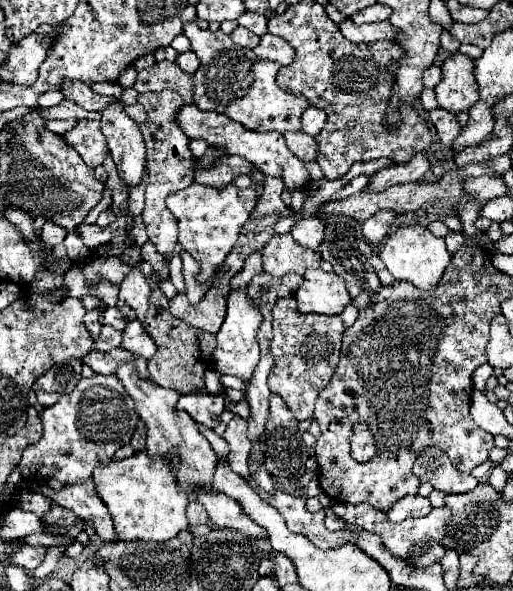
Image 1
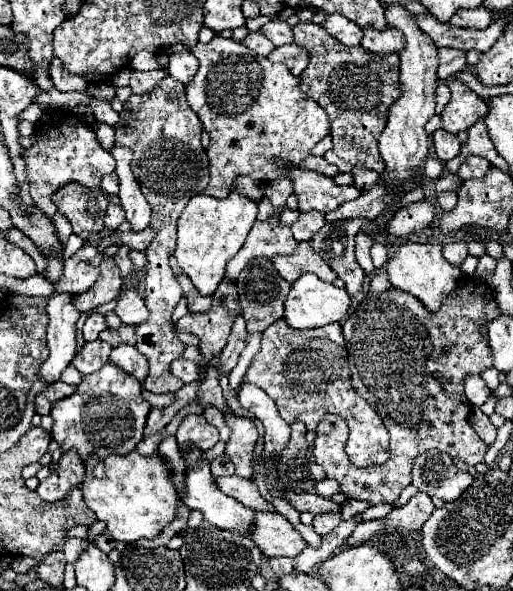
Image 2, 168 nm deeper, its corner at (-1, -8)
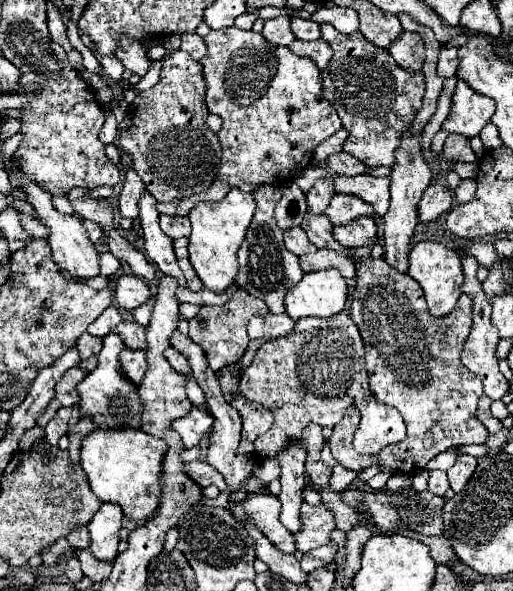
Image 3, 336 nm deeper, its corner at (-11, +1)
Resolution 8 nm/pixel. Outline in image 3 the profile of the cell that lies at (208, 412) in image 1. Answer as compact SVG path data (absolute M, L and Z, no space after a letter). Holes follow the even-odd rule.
M193 406L185 418L179 418L173 422L173 428L181 434L185 448L193 448L213 428L213 422L215 418L207 410Z

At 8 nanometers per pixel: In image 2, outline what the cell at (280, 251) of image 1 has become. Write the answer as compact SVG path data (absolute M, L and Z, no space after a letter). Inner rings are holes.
M307 241L299 243L295 255L273 257L273 263L275 263L279 275L283 279L287 279L289 283L295 283L307 271L315 273L319 279L329 281L329 283L333 283L337 279L337 273L317 253L311 251L311 247L309 247Z

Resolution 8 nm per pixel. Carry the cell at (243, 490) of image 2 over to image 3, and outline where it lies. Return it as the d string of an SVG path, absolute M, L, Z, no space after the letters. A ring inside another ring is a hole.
M201 460L189 462L189 464L185 464L185 470L187 470L187 474L191 474L191 478L193 478L199 486L203 486L203 488L209 486L209 484L213 484L213 486L217 486L219 490L223 490L223 488L227 486L223 474L217 472L209 462L201 462Z

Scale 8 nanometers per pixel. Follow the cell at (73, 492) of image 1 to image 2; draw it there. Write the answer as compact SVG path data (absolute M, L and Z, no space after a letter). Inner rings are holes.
M65 451L59 459L59 469L39 483L37 495L45 501L59 501L71 489L81 487L83 473L85 473L85 467L77 451Z

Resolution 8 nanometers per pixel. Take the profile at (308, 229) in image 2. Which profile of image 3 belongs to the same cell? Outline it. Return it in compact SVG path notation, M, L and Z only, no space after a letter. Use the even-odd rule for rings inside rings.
M325 178L325 180L315 182L315 186L307 192L307 206L309 206L311 214L323 214L325 208L329 206L331 198L333 198L331 180Z

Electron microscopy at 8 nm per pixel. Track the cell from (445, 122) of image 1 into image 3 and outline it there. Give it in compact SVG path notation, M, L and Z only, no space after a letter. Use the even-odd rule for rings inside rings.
M449 134L443 146L443 158L449 162L475 162L475 152L471 150L471 144L465 136Z

